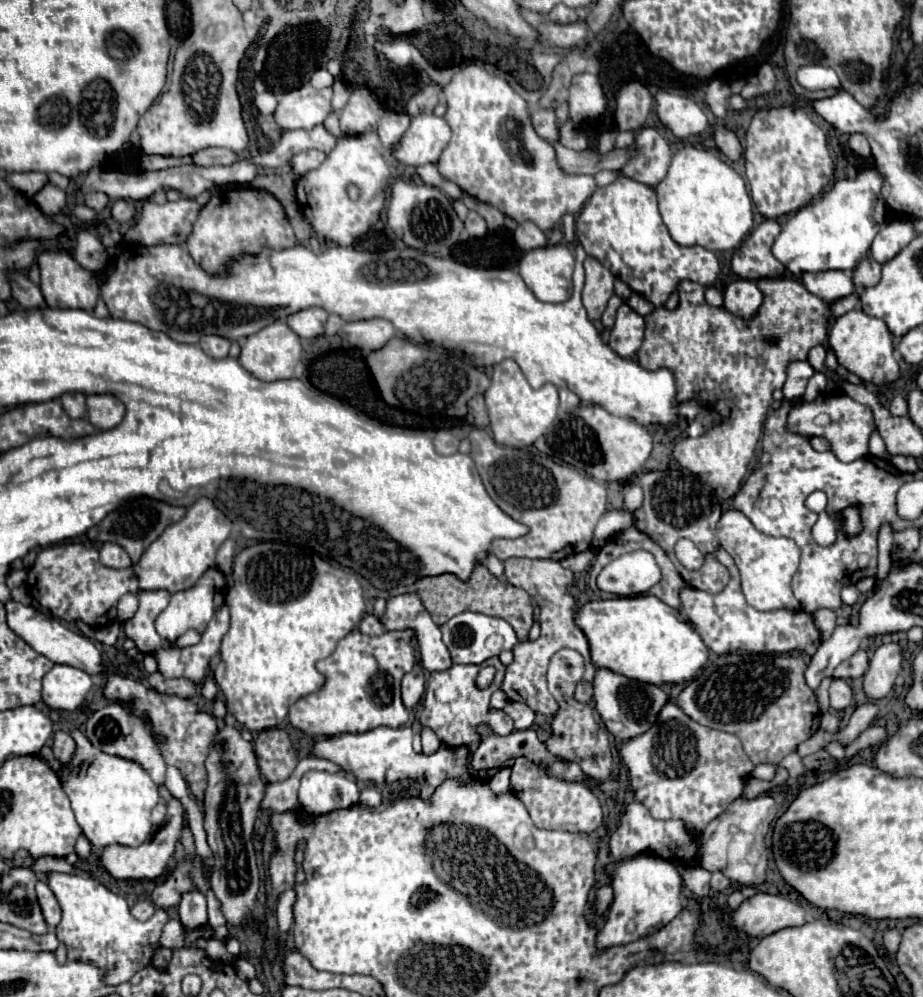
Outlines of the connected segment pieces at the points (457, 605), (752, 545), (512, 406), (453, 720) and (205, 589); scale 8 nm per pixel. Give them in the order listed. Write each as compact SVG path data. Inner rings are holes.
M486 566L476 568L476 572L472 574L472 580L468 584L464 584L462 580L456 580L456 576L436 576L436 578L428 578L428 580L418 580L416 584L408 586L408 588L396 588L392 590L392 596L396 594L418 594L424 608L428 610L428 614L432 616L432 620L440 626L444 622L448 622L452 616L460 614L460 612L480 612L480 614L488 614L488 616L498 616L504 618L516 632L520 642L528 640L528 632L534 624L532 620L532 598L506 582L500 582L496 576L492 576L488 572Z
M728 510L722 514L716 536L720 546L734 558L740 578L742 578L742 592L750 606L762 612L770 610L798 610L800 602L792 596L790 580L798 570L800 564L800 548L790 538L776 538L766 536L754 528L754 524L738 510Z
M504 360L494 366L492 382L490 388L484 392L484 396L486 396L494 440L510 448L532 446L546 432L546 428L554 422L554 418L560 412L558 388L554 384L544 384L538 390L532 388L514 360Z
M498 658L486 660L484 664L476 664L476 666L474 664L452 666L448 672L432 672L428 678L426 694L424 694L424 708L420 714L420 724L424 728L432 728L436 732L436 736L440 738L440 742L448 748L458 748L458 746L466 746L470 750L476 748L472 744L472 742L476 742L476 732L472 732L472 728L480 722L490 724L490 728L496 734L508 736L514 730L512 718L504 710L490 708L490 696L494 690L500 688L502 680L504 680L504 666L500 664ZM484 666L496 668L496 676L488 688L478 688L476 678Z
M210 568L208 572L204 572L204 576L198 580L196 586L192 586L190 590L184 590L184 592L176 592L172 598L170 598L170 604L168 608L156 618L156 632L166 638L166 640L176 640L178 636L182 636L186 630L196 630L196 632L204 632L208 622L212 620L212 616L216 614L216 608L214 608L214 596L216 592L220 592L220 606L224 604L224 596L226 596L226 576L218 570L218 568Z

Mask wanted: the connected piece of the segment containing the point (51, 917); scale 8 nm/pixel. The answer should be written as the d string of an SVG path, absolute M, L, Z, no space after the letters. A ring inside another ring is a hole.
M46 882L36 884L36 892L38 892L38 904L42 908L44 920L46 920L48 928L54 930L60 924L60 904L58 904L54 892L50 890L50 886Z

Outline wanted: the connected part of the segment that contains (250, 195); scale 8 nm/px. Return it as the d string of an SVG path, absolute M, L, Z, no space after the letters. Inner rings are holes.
M232 188L222 194L214 194L206 206L202 206L192 234L186 240L190 256L210 272L220 270L230 258L242 252L258 252L260 248L290 248L296 244L296 236L286 218L282 204L266 190L256 188Z

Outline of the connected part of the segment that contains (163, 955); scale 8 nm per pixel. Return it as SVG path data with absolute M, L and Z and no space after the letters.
M160 948L160 952L156 952L156 956L152 958L152 966L156 966L156 968L166 968L170 960L172 960L172 950Z

